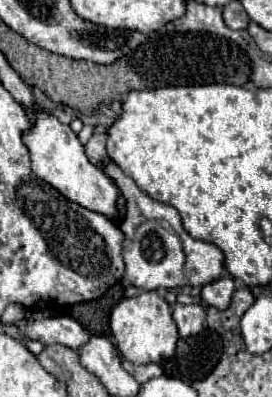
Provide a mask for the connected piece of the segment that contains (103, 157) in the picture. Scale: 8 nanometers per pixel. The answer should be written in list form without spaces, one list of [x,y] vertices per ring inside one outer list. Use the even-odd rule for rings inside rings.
[[[94,134],[94,136],[88,140],[88,144],[84,146],[88,160],[90,160],[92,164],[100,166],[100,168],[110,162],[108,152],[106,152],[106,138],[108,138],[106,134]]]

